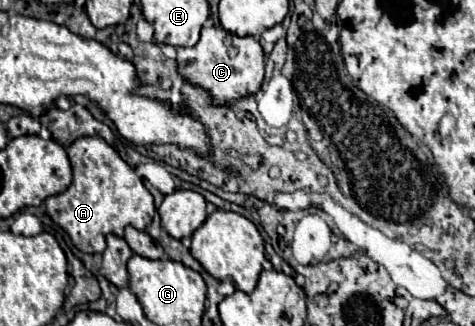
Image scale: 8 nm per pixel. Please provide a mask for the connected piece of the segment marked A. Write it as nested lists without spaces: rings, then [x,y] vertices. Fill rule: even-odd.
[[[80,137],[66,149],[74,179],[72,185],[58,195],[46,199],[48,215],[56,221],[72,239],[72,243],[84,253],[96,253],[106,249],[106,235],[114,233],[118,237],[124,235],[126,225],[134,225],[136,229],[144,229],[154,213],[154,197],[144,187],[144,181],[136,175],[136,171],[116,153],[100,137]]]

